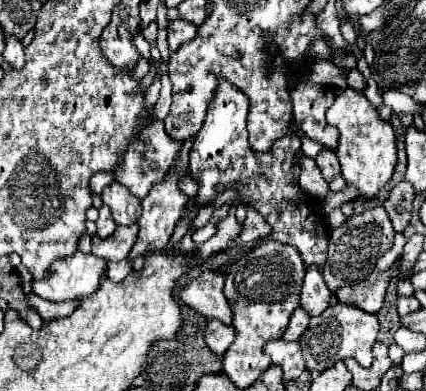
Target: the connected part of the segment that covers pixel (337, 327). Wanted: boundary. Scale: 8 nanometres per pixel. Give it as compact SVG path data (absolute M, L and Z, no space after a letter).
M337 304L329 306L321 316L311 318L307 330L301 334L301 350L309 372L323 372L325 368L331 368L337 360L355 358L361 366L369 368L373 364L373 352L371 346L377 340L379 332L379 320L375 314L367 314L359 308Z

